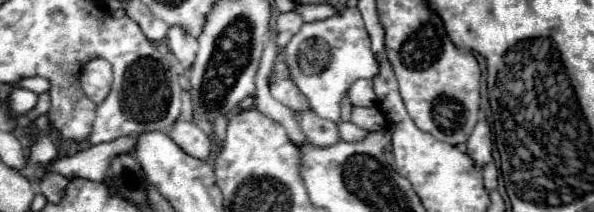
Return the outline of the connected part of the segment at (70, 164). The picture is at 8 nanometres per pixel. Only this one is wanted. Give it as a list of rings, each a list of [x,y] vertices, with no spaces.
[[[124,136],[124,138],[112,140],[110,144],[90,146],[88,150],[82,150],[74,156],[58,158],[50,164],[50,172],[62,174],[68,180],[86,178],[86,180],[94,180],[94,182],[104,182],[104,172],[106,172],[110,160],[114,160],[114,156],[118,156],[118,152],[132,152],[132,150],[134,150],[134,138]]]

